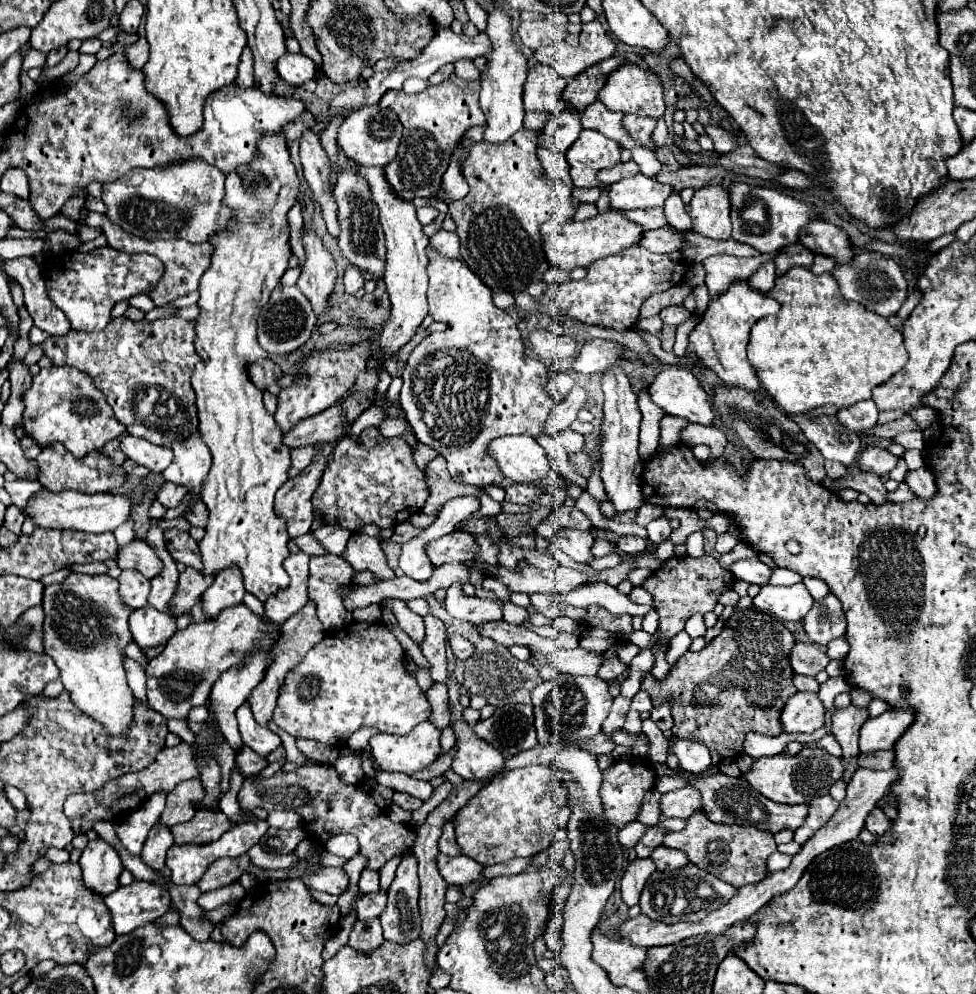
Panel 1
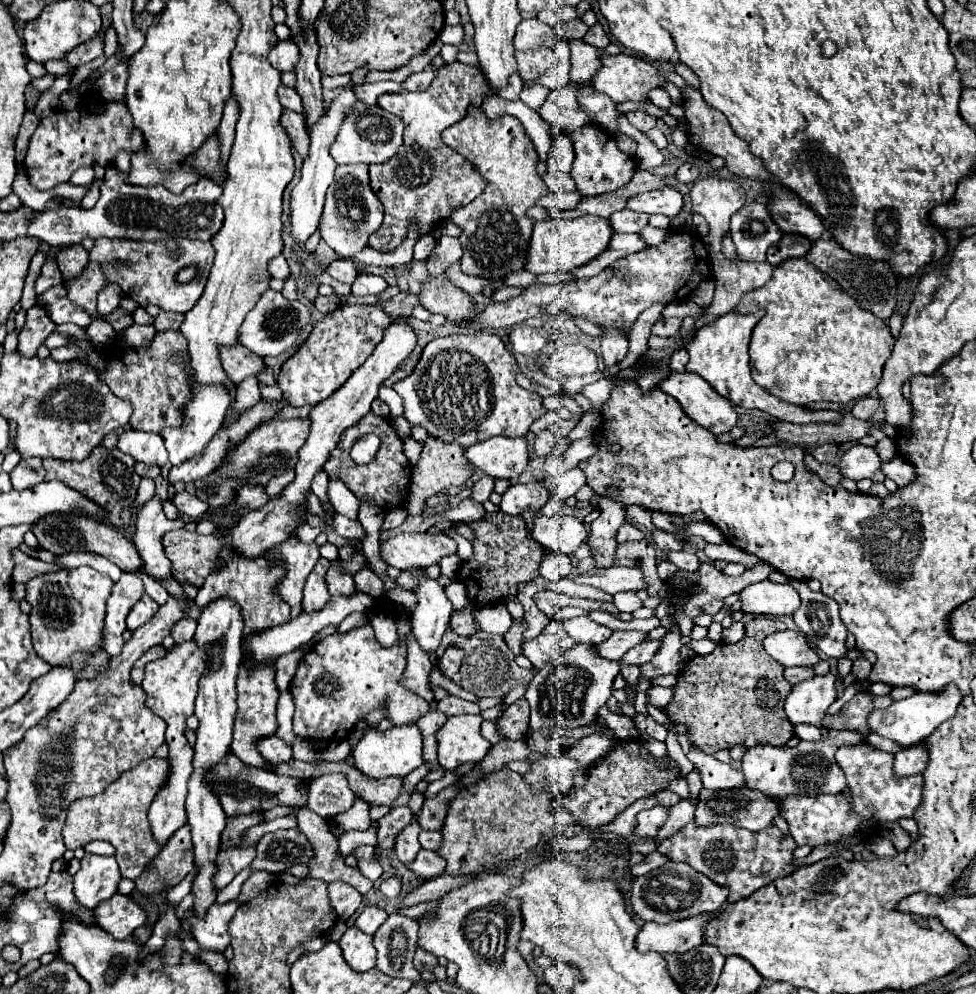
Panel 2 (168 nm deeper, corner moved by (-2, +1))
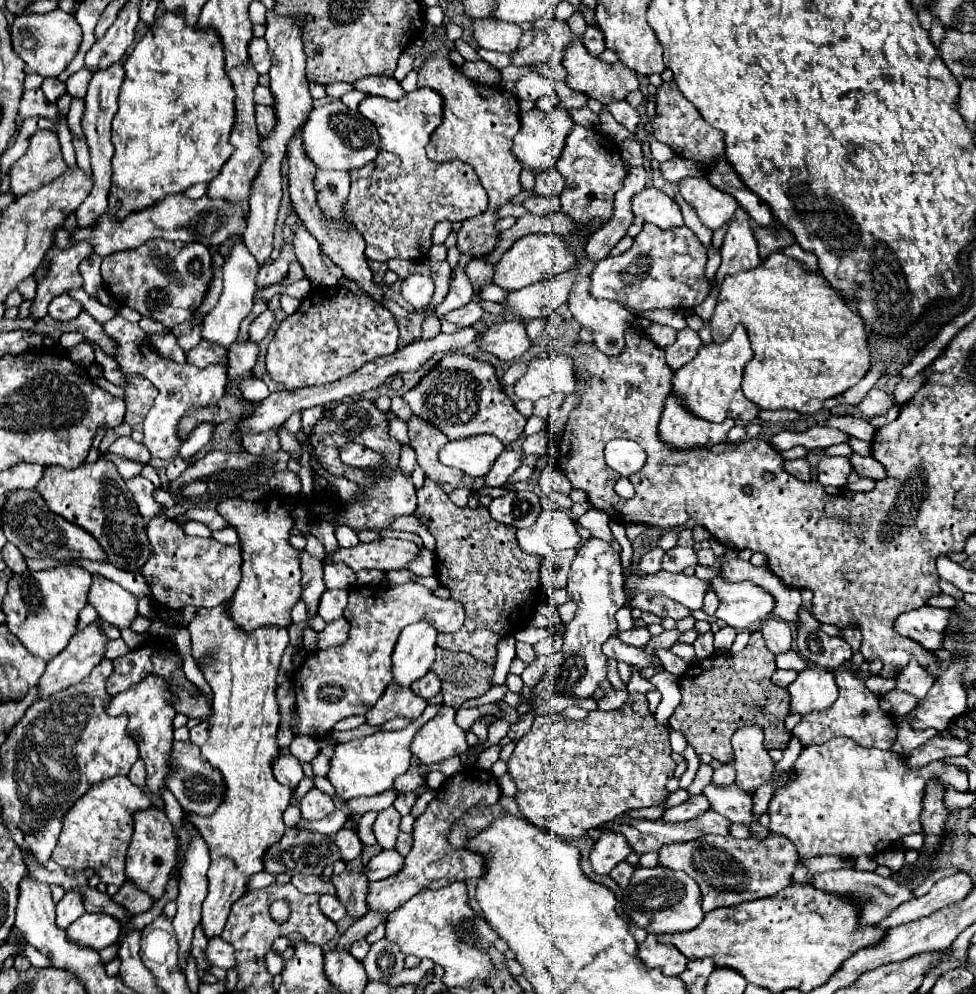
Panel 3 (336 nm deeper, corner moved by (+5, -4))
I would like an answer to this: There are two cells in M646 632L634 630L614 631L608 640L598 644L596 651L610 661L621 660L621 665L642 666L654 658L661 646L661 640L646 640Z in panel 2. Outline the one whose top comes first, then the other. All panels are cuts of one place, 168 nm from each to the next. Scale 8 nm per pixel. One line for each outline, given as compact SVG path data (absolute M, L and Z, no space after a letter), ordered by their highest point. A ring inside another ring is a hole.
M634 630L614 631L608 640L597 645L596 651L603 658L607 658L610 661L618 661L626 655L628 650L635 648L641 642L645 642L646 636L648 636L646 632Z
M645 640L645 642L641 642L635 648L628 650L626 655L621 658L621 665L631 664L642 666L642 664L646 664L646 661L654 658L660 646L661 640Z

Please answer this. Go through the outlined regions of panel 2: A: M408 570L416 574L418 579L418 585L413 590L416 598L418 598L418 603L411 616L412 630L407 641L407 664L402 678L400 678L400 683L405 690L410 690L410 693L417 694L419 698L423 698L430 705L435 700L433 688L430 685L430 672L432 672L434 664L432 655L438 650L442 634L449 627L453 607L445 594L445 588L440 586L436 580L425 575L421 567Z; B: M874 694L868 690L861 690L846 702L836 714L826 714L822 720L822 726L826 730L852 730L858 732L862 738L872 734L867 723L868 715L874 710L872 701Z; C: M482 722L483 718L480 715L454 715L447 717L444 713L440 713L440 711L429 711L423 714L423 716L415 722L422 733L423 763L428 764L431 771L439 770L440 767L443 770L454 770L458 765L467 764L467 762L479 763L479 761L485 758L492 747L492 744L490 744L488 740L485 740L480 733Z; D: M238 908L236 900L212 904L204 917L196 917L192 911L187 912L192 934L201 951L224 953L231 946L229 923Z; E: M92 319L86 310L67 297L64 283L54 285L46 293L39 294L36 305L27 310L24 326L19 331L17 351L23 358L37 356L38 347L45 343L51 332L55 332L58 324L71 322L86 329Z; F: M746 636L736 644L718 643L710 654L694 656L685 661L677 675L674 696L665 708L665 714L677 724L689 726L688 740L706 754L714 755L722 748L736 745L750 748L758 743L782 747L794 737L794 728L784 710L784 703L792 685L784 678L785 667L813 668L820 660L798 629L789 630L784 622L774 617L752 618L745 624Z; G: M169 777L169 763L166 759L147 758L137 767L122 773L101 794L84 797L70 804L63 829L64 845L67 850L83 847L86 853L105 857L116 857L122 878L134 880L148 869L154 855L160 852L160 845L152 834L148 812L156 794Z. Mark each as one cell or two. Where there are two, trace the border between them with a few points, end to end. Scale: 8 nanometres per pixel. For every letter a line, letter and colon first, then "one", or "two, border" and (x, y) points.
A: two, border (412, 633), (415, 641), (431, 656)
B: one
C: two, border (446, 716), (445, 721), (435, 733), (435, 740), (437, 742), (436, 759), (440, 766)
D: one
E: two, border (36, 303), (40, 304), (46, 314), (57, 324)
F: two, border (786, 628), (773, 631), (762, 641), (763, 649), (785, 666)
G: two, border (83, 847), (89, 841), (104, 839), (115, 849), (114, 856)

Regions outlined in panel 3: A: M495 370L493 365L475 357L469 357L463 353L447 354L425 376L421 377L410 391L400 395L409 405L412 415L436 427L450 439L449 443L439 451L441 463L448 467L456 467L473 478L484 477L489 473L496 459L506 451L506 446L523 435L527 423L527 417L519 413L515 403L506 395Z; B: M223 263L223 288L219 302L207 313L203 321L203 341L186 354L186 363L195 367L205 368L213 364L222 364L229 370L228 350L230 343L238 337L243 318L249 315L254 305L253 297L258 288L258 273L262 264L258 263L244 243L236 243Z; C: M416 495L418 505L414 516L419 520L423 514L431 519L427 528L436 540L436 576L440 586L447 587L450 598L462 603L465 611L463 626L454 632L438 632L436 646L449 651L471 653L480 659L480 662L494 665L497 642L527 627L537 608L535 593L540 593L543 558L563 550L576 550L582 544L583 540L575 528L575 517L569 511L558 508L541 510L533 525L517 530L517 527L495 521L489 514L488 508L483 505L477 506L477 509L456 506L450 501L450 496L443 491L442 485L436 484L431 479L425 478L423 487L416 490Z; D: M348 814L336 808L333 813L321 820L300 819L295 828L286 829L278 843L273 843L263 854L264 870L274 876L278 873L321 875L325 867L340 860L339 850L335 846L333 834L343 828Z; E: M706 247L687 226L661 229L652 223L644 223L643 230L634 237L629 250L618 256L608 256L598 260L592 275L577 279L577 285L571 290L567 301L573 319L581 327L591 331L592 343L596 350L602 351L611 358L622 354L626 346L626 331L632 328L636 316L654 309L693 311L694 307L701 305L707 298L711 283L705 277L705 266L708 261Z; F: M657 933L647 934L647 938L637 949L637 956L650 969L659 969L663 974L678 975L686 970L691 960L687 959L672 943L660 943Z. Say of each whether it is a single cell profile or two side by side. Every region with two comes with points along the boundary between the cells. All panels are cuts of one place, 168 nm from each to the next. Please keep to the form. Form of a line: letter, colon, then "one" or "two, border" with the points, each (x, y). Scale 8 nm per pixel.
A: two, border (450, 441), (488, 433), (493, 434), (505, 446)
B: two, border (203, 340), (217, 342), (226, 349)
C: two, border (517, 530), (515, 537), (518, 544), (527, 552), (542, 558)
D: two, border (295, 828), (314, 832), (332, 836)
E: two, border (589, 277), (588, 290), (593, 297), (615, 300), (635, 316)
F: one

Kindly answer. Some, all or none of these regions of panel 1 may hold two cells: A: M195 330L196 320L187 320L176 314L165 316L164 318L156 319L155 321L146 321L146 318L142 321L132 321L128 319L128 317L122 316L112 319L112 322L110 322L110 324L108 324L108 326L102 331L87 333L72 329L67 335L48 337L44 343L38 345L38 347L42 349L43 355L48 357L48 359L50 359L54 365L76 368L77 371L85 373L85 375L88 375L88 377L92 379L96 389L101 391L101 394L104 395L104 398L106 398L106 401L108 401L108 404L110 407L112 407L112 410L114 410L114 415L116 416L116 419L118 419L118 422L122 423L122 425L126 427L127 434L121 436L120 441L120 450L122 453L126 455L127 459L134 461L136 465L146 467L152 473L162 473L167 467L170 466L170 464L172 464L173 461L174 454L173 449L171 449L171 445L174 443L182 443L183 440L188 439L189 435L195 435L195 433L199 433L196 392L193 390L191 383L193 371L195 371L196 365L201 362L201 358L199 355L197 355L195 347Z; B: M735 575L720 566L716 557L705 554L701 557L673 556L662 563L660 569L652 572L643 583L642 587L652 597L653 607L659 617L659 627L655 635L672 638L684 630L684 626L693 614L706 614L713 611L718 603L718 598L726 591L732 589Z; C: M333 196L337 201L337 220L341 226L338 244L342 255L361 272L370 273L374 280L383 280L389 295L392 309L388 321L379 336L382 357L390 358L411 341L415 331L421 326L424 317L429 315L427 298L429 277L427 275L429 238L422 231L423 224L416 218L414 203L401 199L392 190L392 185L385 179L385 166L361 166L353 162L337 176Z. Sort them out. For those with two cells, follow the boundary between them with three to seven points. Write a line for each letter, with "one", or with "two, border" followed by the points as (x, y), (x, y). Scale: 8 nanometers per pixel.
A: two, border (127, 434), (133, 434), (156, 444), (170, 447)
B: one
C: two, border (353, 163), (356, 172), (367, 182), (383, 230), (386, 250), (383, 279)

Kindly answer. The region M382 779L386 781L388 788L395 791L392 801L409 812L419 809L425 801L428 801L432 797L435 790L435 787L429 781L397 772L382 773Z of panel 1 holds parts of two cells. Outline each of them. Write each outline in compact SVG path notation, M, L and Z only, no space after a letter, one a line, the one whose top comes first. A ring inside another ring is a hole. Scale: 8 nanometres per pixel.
M382 773L382 779L386 781L388 788L395 792L408 793L414 797L419 797L422 801L428 801L434 793L433 787L429 781L420 780L414 776L408 776L400 773Z
M394 792L392 801L405 811L409 812L419 809L419 807L425 802L422 801L422 799L419 799L419 797L414 797L408 793L403 792Z

